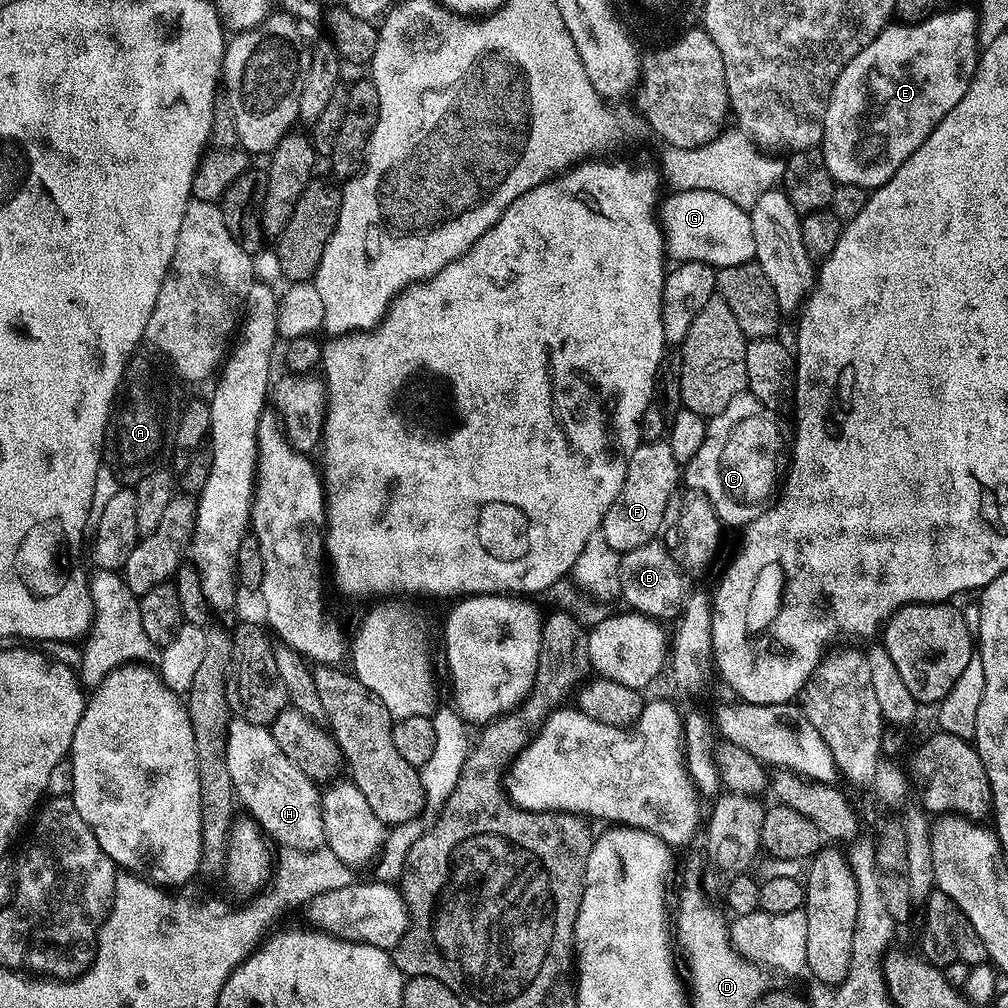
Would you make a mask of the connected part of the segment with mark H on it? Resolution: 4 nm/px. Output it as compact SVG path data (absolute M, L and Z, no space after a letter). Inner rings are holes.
M234 718L228 723L228 738L226 742L226 767L230 770L230 782L232 783L231 791L234 793L235 799L240 800L248 807L247 812L259 825L261 829L273 841L274 839L280 843L280 846L284 848L299 848L301 850L311 850L313 848L319 848L324 844L324 818L323 812L320 809L320 797L322 795L321 789L308 777L308 775L302 770L298 770L298 766L294 762L290 762L290 758L286 758L286 754L282 754L282 746L278 746L278 742L274 742L271 731L263 724L252 724L249 720L243 718Z

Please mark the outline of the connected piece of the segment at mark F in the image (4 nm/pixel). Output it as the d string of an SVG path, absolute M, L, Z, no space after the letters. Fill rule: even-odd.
M664 440L641 442L634 450L626 470L626 482L614 498L614 506L606 510L602 535L615 552L621 554L649 544L661 535L664 515L670 498L678 491L682 480L682 465L674 458L674 450Z

